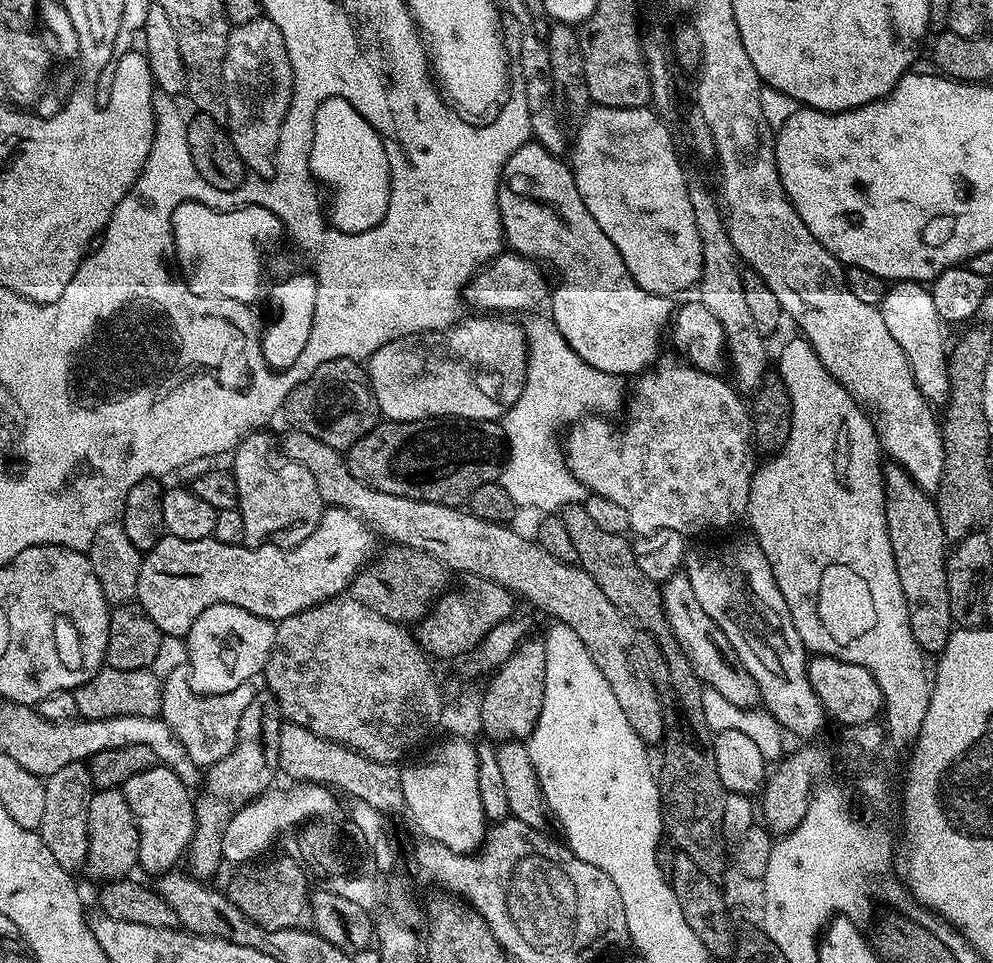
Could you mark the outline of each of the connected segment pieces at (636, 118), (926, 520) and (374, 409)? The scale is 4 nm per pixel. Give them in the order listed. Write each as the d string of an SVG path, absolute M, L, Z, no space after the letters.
M592 104L588 113L578 122L577 128L580 129L576 132L576 140L574 136L570 144L570 157L572 156L570 167L576 189L581 192L582 198L586 202L586 210L590 210L594 222L598 222L598 226L602 226L602 234L606 234L606 238L610 238L610 242L614 242L614 246L618 246L618 254L622 254L622 262L626 262L626 270L630 270L634 282L638 282L638 286L642 286L642 290L670 297L675 297L676 292L686 291L691 284L692 287L699 285L702 274L702 242L698 238L698 222L694 218L694 206L690 206L690 194L688 193L690 181L684 177L684 168L680 165L676 146L672 142L670 132L672 130L660 120L651 107L611 108L605 104Z
M889 463L883 469L884 473L884 513L886 514L886 530L890 534L890 550L894 554L894 566L898 570L898 582L902 582L902 594L906 598L906 610L910 618L910 630L914 634L914 642L925 654L943 652L948 635L954 631L952 615L950 614L950 590L946 590L948 577L948 553L944 548L946 535L942 522L939 520L939 510L936 501L929 493L923 492L919 486L906 474L906 470L898 464Z
M346 358L319 364L314 370L314 374L310 374L310 378L306 378L298 386L294 386L294 390L284 401L283 411L288 412L288 420L295 431L310 434L314 438L326 442L326 446L337 450L351 448L354 442L358 442L358 438L367 434L381 419L380 407L372 393L372 381L368 379L367 371L357 361Z

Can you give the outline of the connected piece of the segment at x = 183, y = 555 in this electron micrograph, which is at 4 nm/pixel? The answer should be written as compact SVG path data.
M331 506L325 507L320 515L314 534L293 548L276 548L272 544L250 548L244 544L223 544L211 538L187 540L165 534L151 550L143 553L135 603L164 636L187 637L198 614L215 604L242 606L250 610L250 614L258 614L258 618L279 622L347 593L352 579L373 559L375 539L372 529L360 517L345 508Z

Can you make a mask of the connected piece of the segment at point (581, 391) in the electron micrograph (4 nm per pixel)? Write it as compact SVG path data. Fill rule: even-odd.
M533 315L532 321L529 324L523 325L524 337L528 340L528 365L526 366L526 382L524 383L524 389L522 394L518 398L518 402L514 402L514 406L510 406L510 410L502 417L502 427L504 429L504 439L508 441L508 454L502 465L502 471L498 477L498 482L506 490L506 494L510 494L510 498L521 509L524 508L537 508L540 514L552 514L562 508L567 508L569 504L573 502L583 501L586 495L586 489L583 484L580 484L573 478L571 472L568 471L568 465L562 455L561 445L558 443L558 436L556 440L556 431L559 430L560 424L563 426L571 425L573 422L589 415L589 414L612 414L616 407L623 405L626 400L626 392L620 389L622 384L621 377L611 376L606 374L602 370L594 370L594 366L590 366L586 362L582 362L582 358L578 358L578 354L574 354L574 350L570 350L570 346L566 342L566 338L562 338L562 334L556 329L555 324L547 315L536 316Z

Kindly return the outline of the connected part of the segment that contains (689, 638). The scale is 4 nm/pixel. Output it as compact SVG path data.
M677 574L670 577L662 584L662 602L666 622L670 622L670 630L674 630L674 638L678 646L686 654L694 674L699 678L705 689L722 694L726 702L730 702L739 708L755 708L761 703L758 682L750 678L746 666L734 654L734 646L730 646L730 638L718 630L718 622L702 610L694 589L690 587L690 578L686 574Z

